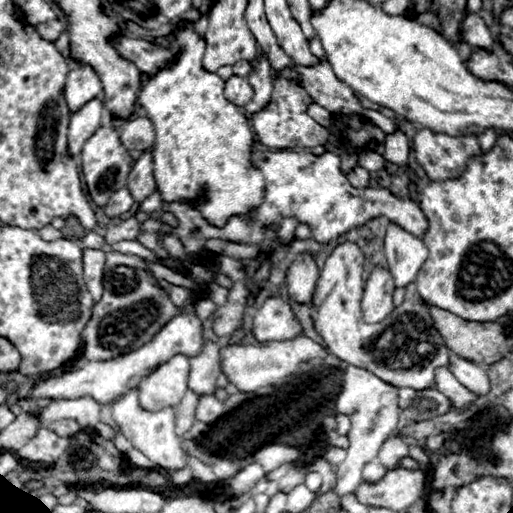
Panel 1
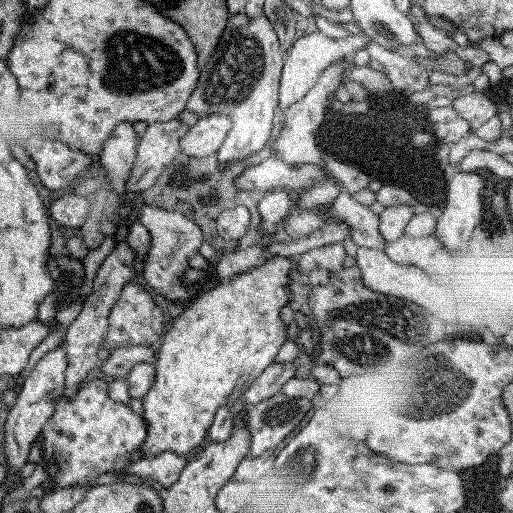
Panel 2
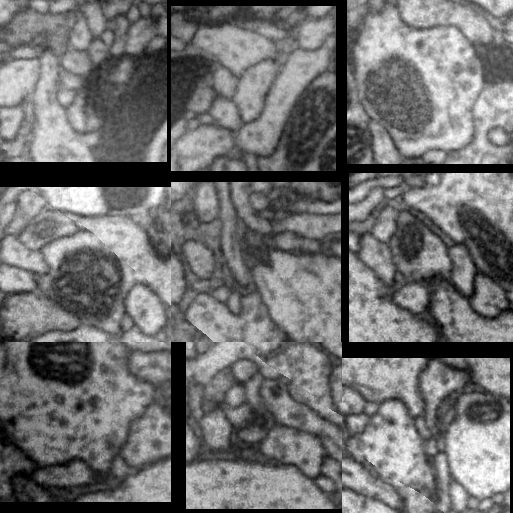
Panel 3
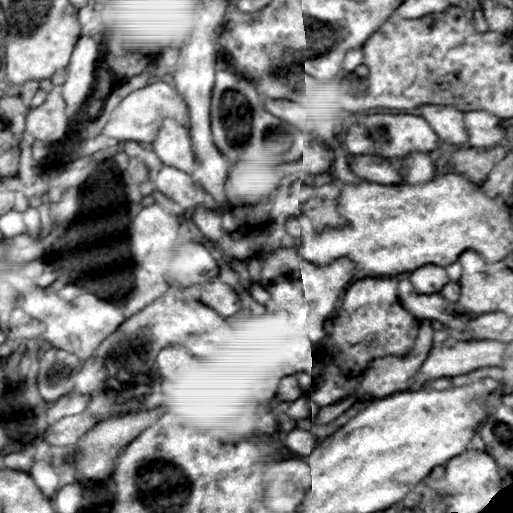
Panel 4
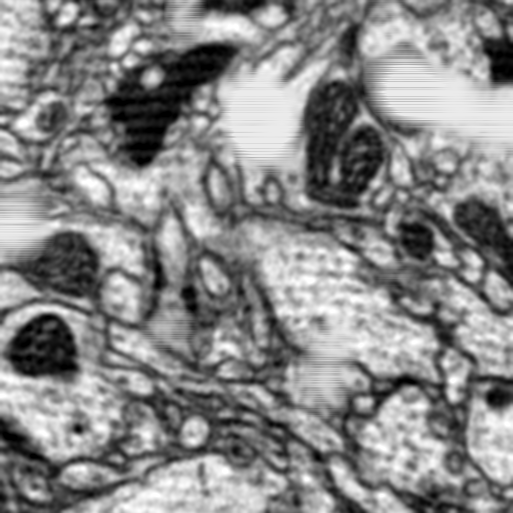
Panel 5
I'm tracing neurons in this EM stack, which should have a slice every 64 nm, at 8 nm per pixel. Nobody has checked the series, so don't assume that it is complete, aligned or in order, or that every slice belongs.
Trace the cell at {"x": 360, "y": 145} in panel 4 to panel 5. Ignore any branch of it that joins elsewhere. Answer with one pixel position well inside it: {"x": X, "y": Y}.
{"x": 391, "y": 224}

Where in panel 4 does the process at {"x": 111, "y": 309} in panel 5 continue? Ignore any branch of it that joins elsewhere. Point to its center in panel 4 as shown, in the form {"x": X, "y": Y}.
{"x": 177, "y": 362}

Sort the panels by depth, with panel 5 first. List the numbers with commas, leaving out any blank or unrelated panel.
5, 2, 3, 1, 4

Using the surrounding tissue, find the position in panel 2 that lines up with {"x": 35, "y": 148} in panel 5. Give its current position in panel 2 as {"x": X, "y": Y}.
{"x": 346, "y": 6}

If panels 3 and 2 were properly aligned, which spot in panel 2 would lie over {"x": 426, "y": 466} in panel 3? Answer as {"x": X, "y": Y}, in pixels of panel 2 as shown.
{"x": 87, "y": 468}

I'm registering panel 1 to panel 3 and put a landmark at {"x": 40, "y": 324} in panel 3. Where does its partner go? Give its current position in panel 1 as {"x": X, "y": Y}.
{"x": 473, "y": 332}

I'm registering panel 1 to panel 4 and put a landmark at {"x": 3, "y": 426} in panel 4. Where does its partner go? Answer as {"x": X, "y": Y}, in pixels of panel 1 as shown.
{"x": 489, "y": 430}

